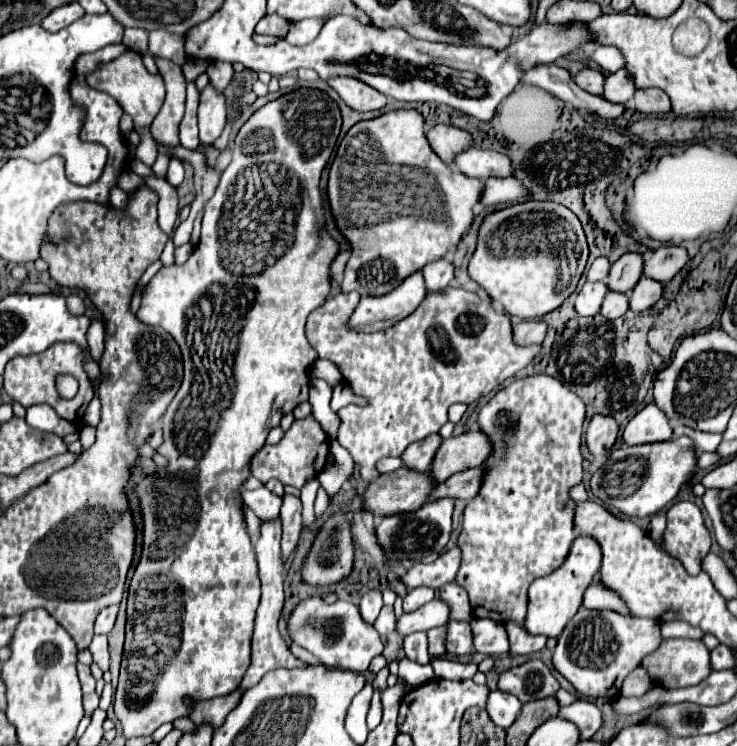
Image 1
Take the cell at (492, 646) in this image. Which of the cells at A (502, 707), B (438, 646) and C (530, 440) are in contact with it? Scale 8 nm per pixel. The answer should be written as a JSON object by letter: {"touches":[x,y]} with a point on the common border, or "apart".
{"A":"apart","B":"apart","C":{"touches":[489,619]}}

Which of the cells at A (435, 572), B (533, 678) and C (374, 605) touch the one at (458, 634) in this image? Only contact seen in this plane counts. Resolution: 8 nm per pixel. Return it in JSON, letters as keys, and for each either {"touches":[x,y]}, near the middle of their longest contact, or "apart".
{"A":"apart","B":"apart","C":"apart"}

